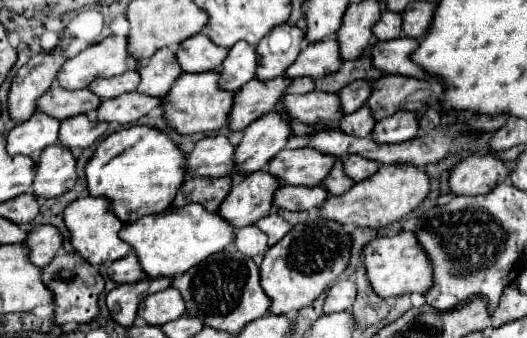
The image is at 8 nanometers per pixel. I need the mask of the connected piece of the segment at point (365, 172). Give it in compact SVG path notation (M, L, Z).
M349 155L345 161L343 161L343 167L345 167L345 173L355 179L355 181L363 181L367 177L371 177L373 173L377 173L377 169L381 167L381 163L373 163L369 159L361 159L361 155Z

